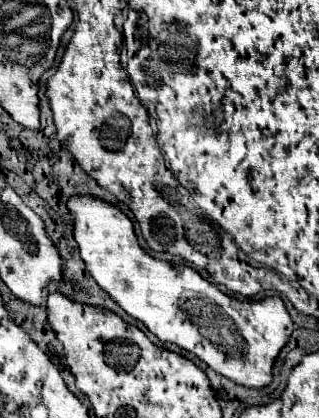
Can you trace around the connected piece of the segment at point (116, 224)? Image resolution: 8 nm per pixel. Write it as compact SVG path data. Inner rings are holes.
M75 194L67 200L67 210L73 218L73 238L81 250L81 258L87 264L87 270L95 282L133 318L141 320L159 340L173 342L179 348L195 354L215 372L233 380L241 386L263 388L271 382L271 368L279 350L287 344L293 332L293 320L285 310L285 304L279 296L271 296L259 302L243 302L233 296L223 294L215 284L207 282L197 270L181 264L181 272L169 262L161 262L145 254L139 246L133 230L131 218L117 206L107 200L97 200L91 194Z

